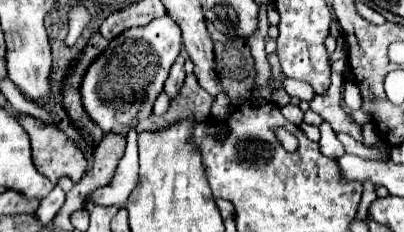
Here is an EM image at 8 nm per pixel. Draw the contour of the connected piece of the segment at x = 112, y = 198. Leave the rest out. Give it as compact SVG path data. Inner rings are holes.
M132 127L126 135L128 145L126 145L126 153L118 163L116 175L112 179L112 183L108 187L96 189L94 193L90 193L92 201L96 201L96 205L118 205L124 207L132 189L138 183L138 133L136 127Z

